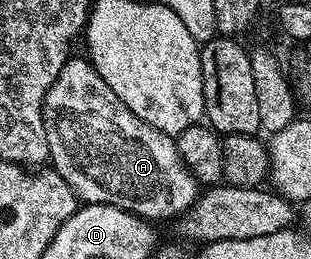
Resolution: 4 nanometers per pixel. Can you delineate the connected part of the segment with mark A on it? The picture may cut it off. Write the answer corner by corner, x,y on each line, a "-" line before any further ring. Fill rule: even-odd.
68,58
61,69
57,81
49,89
43,99
43,120
49,145
49,163
54,171
65,177
68,185
74,189
76,196
84,204
108,203
126,211
132,211
141,219
171,219
187,211
201,194
201,184
189,173
189,169
181,161
179,150
172,136
161,133
161,129
153,129
137,113
133,113
105,85
105,81
86,58

